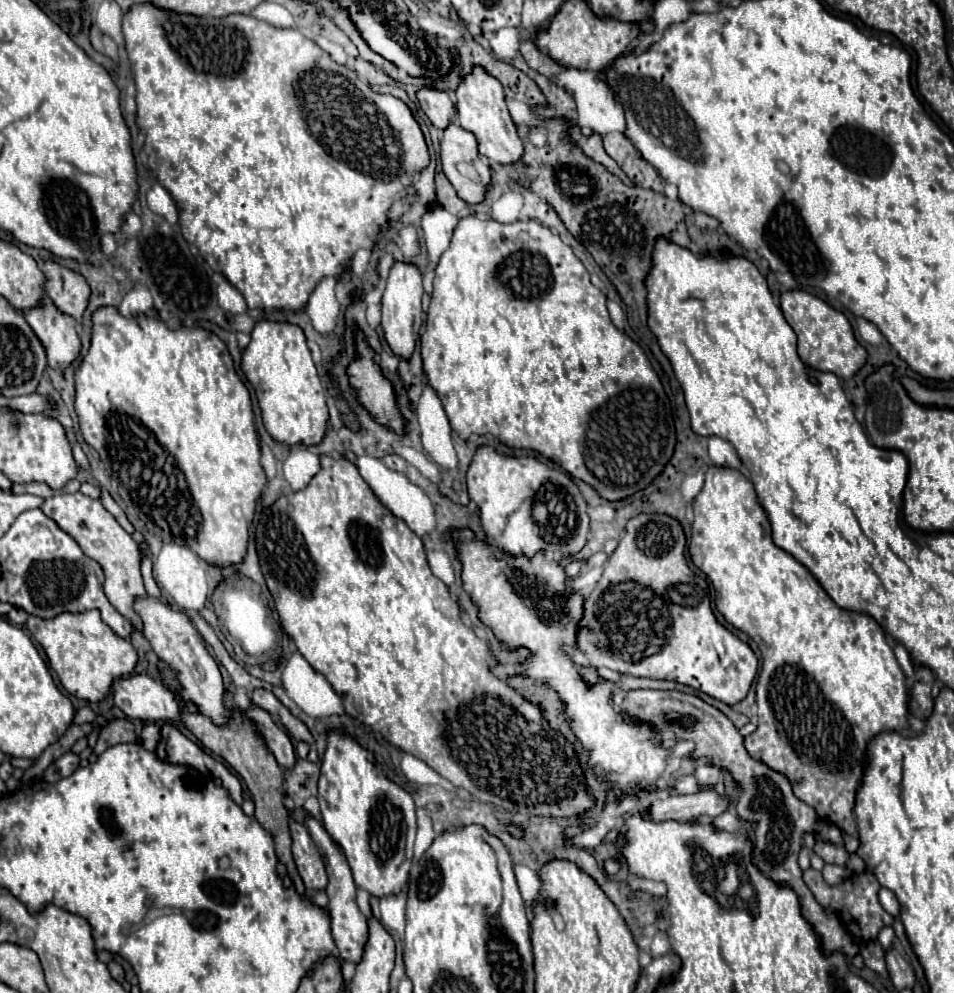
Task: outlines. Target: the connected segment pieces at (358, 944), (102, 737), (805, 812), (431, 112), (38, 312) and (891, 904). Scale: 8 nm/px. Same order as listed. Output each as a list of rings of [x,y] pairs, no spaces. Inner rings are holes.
[[[307,817],[307,829],[315,841],[315,845],[319,847],[319,853],[325,859],[325,867],[327,867],[327,875],[329,875],[329,885],[327,885],[327,895],[329,895],[329,915],[331,915],[331,931],[333,931],[333,939],[335,945],[339,949],[339,955],[343,961],[349,963],[359,963],[363,959],[363,949],[365,943],[369,939],[369,925],[365,915],[359,911],[357,903],[355,903],[355,883],[351,877],[351,869],[341,853],[341,849],[333,843],[333,839],[327,835],[327,831],[323,829],[323,825],[319,821],[315,821],[313,817]]]
[[[117,719],[117,721],[111,721],[107,727],[103,727],[99,733],[97,747],[95,747],[97,755],[107,749],[107,739],[109,739],[109,747],[119,745],[119,743],[135,743],[137,741],[135,725],[129,719]]]
[[[639,689],[639,691],[629,691],[625,693],[621,705],[619,705],[623,717],[627,721],[637,721],[637,723],[647,723],[655,733],[661,733],[661,731],[673,731],[675,735],[675,741],[693,741],[695,743],[695,749],[691,751],[691,759],[699,761],[703,759],[705,763],[713,765],[713,767],[719,767],[721,771],[729,771],[729,775],[733,777],[733,781],[739,785],[741,793],[737,795],[735,799],[735,811],[737,811],[737,817],[751,823],[751,841],[753,841],[753,851],[751,851],[751,861],[753,865],[765,875],[769,877],[773,883],[777,885],[783,885],[783,887],[791,887],[797,895],[799,895],[799,903],[801,903],[801,913],[805,917],[805,921],[813,927],[815,935],[819,937],[819,945],[821,945],[821,951],[823,955],[829,955],[829,953],[843,953],[845,957],[855,957],[859,953],[859,945],[855,941],[855,937],[851,937],[851,933],[847,933],[847,927],[843,925],[843,921],[839,921],[837,915],[827,915],[823,911],[823,907],[815,901],[813,893],[807,889],[803,877],[801,877],[801,869],[797,865],[797,855],[803,847],[803,835],[805,833],[815,833],[815,827],[817,827],[817,815],[815,811],[809,807],[809,805],[803,805],[803,801],[799,801],[793,793],[791,793],[791,785],[789,781],[781,775],[781,773],[775,773],[773,769],[767,769],[767,765],[755,761],[749,757],[749,753],[745,751],[743,747],[743,737],[739,733],[739,729],[715,707],[707,705],[703,699],[695,697],[695,695],[687,695],[687,693],[679,693],[679,691],[651,691],[651,689]]]
[[[423,87],[419,89],[417,99],[421,103],[421,109],[437,129],[447,129],[455,121],[457,109],[451,99],[451,93]]]
[[[47,297],[43,307],[25,311],[25,321],[31,325],[31,329],[43,343],[49,367],[65,369],[79,359],[81,339],[75,331],[75,321],[59,313]]]
[[[881,889],[879,893],[879,899],[881,899],[881,905],[887,913],[891,913],[893,917],[899,917],[899,903],[895,899],[895,895],[889,891],[889,889]]]

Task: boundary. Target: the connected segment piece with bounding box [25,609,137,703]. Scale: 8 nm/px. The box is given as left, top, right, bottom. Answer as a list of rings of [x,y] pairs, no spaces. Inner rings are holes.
[[[97,609],[87,613],[61,613],[51,621],[29,617],[25,627],[45,649],[49,665],[55,669],[61,685],[77,699],[85,699],[89,703],[103,701],[109,695],[113,681],[131,675],[137,665],[137,653],[133,645],[115,635],[101,621]]]

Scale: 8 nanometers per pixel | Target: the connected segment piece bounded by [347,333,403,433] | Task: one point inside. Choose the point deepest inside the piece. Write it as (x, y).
(375, 392)

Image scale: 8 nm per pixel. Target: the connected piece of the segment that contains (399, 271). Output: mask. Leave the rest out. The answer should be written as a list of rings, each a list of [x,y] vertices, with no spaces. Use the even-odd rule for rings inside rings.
[[[393,263],[389,277],[385,281],[385,293],[383,293],[383,335],[391,351],[403,361],[411,359],[415,351],[415,343],[419,339],[419,329],[423,323],[421,297],[423,297],[421,271],[411,263]]]

